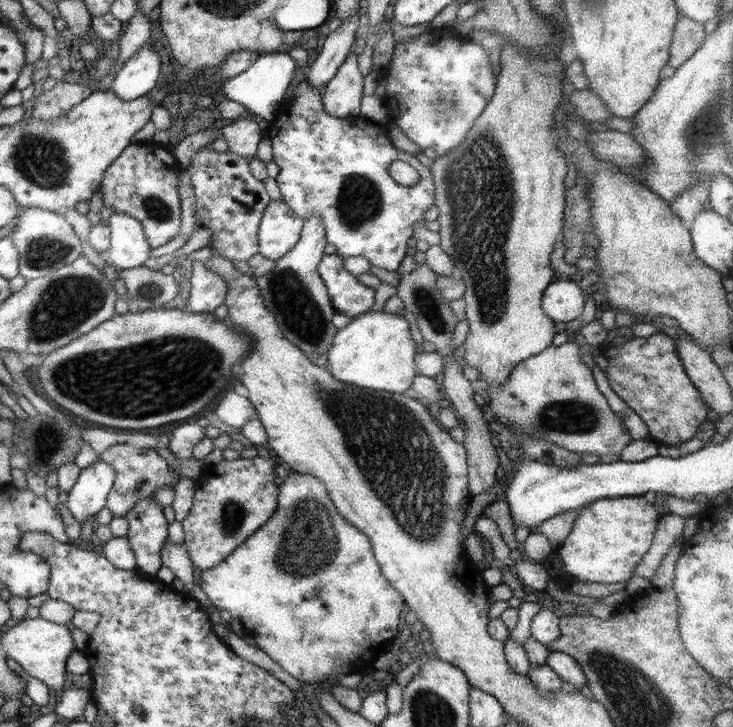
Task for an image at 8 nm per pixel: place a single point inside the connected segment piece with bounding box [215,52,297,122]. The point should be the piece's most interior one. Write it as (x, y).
(259, 88)

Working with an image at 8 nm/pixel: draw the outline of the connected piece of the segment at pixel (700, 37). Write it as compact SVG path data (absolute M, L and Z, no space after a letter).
M682 15L676 17L673 36L669 46L669 59L667 64L677 68L686 62L704 42L706 35L701 23L694 22Z

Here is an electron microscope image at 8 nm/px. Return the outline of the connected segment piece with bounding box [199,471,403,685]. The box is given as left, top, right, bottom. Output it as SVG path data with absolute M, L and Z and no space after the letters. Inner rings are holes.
M290 472L278 487L277 507L274 514L259 529L255 530L243 543L227 554L221 562L217 562L213 568L207 568L200 574L199 587L207 595L218 610L227 610L231 618L239 620L243 633L251 637L255 646L265 652L275 664L278 664L289 676L293 676L299 682L305 684L316 684L318 681L328 680L327 676L347 676L347 674L357 674L366 670L372 665L379 655L385 654L383 645L389 645L397 633L399 626L399 614L403 610L403 598L396 592L379 572L379 566L373 560L371 546L367 542L367 536L363 536L359 530L355 530L351 524L347 524L336 512L333 504L329 501L324 485L309 474L299 474Z

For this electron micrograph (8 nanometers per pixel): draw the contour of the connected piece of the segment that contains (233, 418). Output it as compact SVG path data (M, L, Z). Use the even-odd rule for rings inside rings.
M233 390L225 392L217 402L215 416L220 422L237 429L256 416L252 404Z

